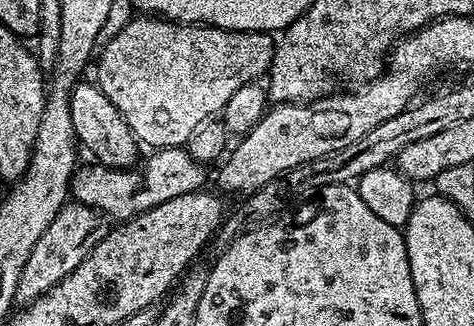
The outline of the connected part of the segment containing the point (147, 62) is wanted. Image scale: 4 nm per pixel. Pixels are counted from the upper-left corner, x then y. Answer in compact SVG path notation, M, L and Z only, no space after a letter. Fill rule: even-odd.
M133 17L109 43L103 44L94 83L118 109L144 147L184 147L190 133L202 121L219 116L226 101L242 85L257 82L259 75L269 74L273 50L274 39L267 31L223 31L221 27L189 25L163 17Z

